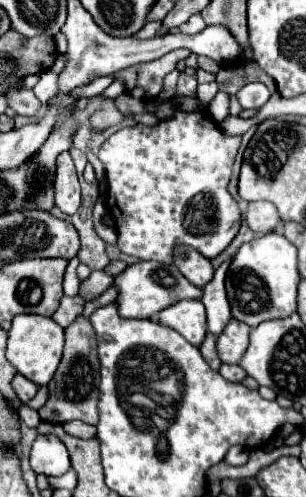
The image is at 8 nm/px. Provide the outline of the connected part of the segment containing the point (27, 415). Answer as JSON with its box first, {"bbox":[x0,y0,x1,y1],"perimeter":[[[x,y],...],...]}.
{"bbox":[19,406,41,426],"perimeter":[[[21,406],[19,410],[19,418],[27,424],[27,426],[37,426],[41,420],[39,420],[39,414],[35,410],[31,410],[29,406]]]}

